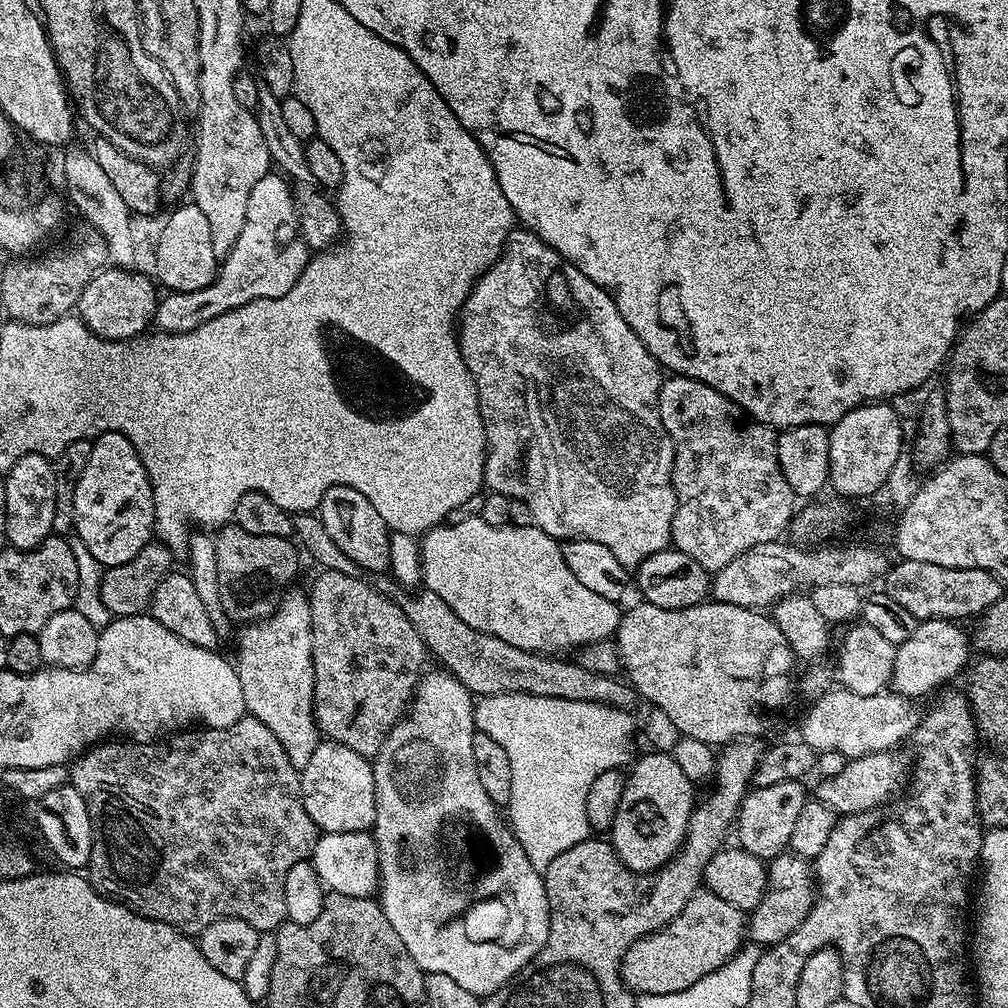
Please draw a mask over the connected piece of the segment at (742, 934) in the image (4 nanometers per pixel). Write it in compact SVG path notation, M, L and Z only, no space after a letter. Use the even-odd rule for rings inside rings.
M701 890L695 892L682 906L678 918L674 918L666 926L662 926L657 932L638 938L626 950L626 954L620 960L620 976L624 979L624 987L640 996L653 996L654 994L674 994L694 986L698 978L706 978L706 974L714 974L718 966L722 966L735 952L740 951L746 940L746 916L726 898L718 898L718 894Z

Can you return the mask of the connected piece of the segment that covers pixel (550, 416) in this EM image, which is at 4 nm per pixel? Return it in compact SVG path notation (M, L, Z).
M523 226L513 227L512 232L508 235L508 243L505 244L503 252L489 266L488 270L479 276L475 284L472 285L471 294L464 300L464 306L461 308L458 317L458 343L462 358L466 362L466 366L476 383L476 393L478 394L478 402L480 403L480 417L484 423L484 443L486 445L484 453L484 482L491 491L509 496L513 500L526 502L526 506L530 506L530 514L534 514L535 527L541 528L542 531L550 534L558 542L579 539L598 542L601 546L606 546L610 550L610 554L614 554L614 558L618 558L618 562L622 562L622 566L629 570L639 568L642 562L646 562L646 558L650 558L650 554L658 554L672 544L672 523L674 522L674 510L676 509L676 495L672 489L674 446L672 445L670 434L662 426L662 418L660 417L660 409L658 408L662 369L660 363L646 350L642 338L638 338L638 334L634 334L634 330L630 330L626 318L622 318L622 314L618 314L618 306L603 288L599 288L594 282L590 282L590 278L586 278L586 274L582 274L582 270L578 270L569 260L561 258L549 244L543 244L527 228Z

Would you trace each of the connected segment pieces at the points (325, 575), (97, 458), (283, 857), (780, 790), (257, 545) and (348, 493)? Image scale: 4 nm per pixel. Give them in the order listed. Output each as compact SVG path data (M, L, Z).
M327 570L321 571L319 574L321 576L313 582L312 588L310 587L308 592L310 614L312 615L312 661L314 662L314 714L316 715L316 727L329 741L341 743L342 746L349 747L350 750L357 751L358 754L367 758L375 758L382 746L382 742L386 742L390 730L394 730L394 726L398 721L404 719L412 703L412 697L416 695L416 687L420 685L421 675L425 671L424 659L429 659L430 653L424 647L418 630L414 630L410 618L406 618L406 614L402 614L400 607L390 598L382 595L369 581L367 584L364 578L360 576L338 574Z
M101 432L92 440L90 462L86 462L86 470L82 470L82 478L78 478L78 486L74 490L74 518L75 535L86 544L87 549L104 568L122 566L122 562L130 562L130 558L134 558L134 554L138 554L138 550L142 550L142 546L146 546L153 539L156 511L152 484L130 438L117 432Z
M244 715L234 726L225 728L197 727L195 730L181 730L159 742L101 742L86 752L80 753L70 764L70 783L82 794L86 810L90 810L92 827L92 849L86 869L86 879L102 896L128 905L133 912L151 920L174 926L186 936L199 937L210 922L218 918L242 918L250 922L254 930L261 934L275 933L281 924L288 920L286 914L286 873L294 862L302 862L311 857L316 848L318 829L303 805L298 769L286 758L282 742L250 715Z
M791 780L778 782L778 786L753 787L741 802L740 812L736 816L734 836L740 839L737 840L739 847L765 862L789 851L790 834L806 799L804 786L799 780Z
M229 522L215 533L214 553L217 554L218 586L221 590L221 604L226 615L233 622L247 626L257 620L265 620L273 610L273 605L279 601L288 584L296 576L300 568L300 556L297 545L289 538L274 538L266 534L249 534L242 530L235 522Z
M334 486L326 490L318 509L322 526L326 526L326 534L338 542L338 547L346 553L365 573L384 574L389 571L390 540L392 532L382 522L382 514L374 510L374 506L365 496L358 494L350 486Z

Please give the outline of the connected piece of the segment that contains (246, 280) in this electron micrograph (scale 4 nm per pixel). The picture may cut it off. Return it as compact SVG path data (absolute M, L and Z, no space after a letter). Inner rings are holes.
M269 170L254 186L250 202L246 202L242 234L238 234L238 242L234 242L230 254L223 257L216 279L202 290L169 291L164 294L168 296L161 295L156 305L155 327L161 332L189 332L238 306L262 298L278 298L298 282L309 259L310 249L300 233L296 199L292 196L289 181Z

